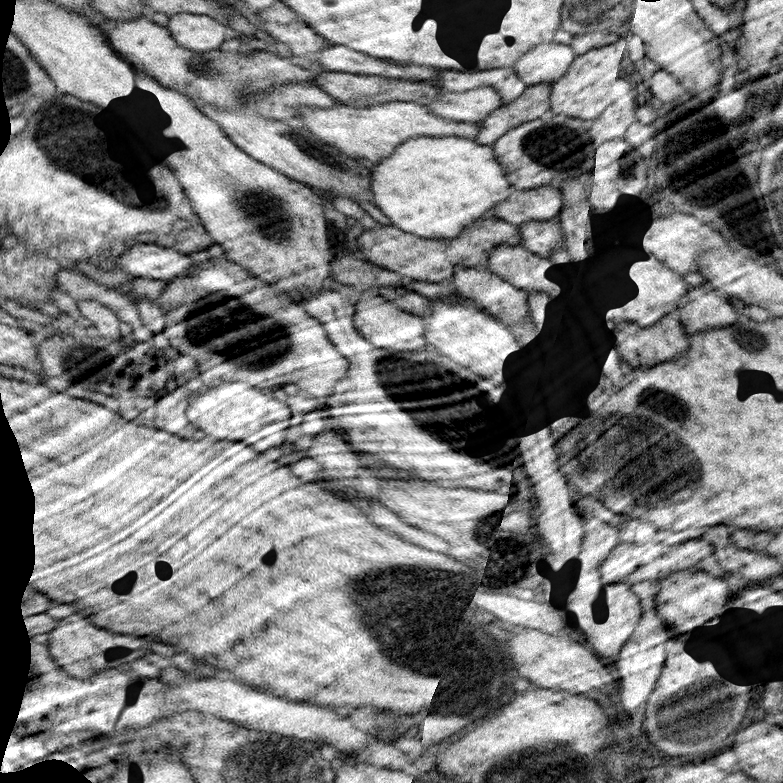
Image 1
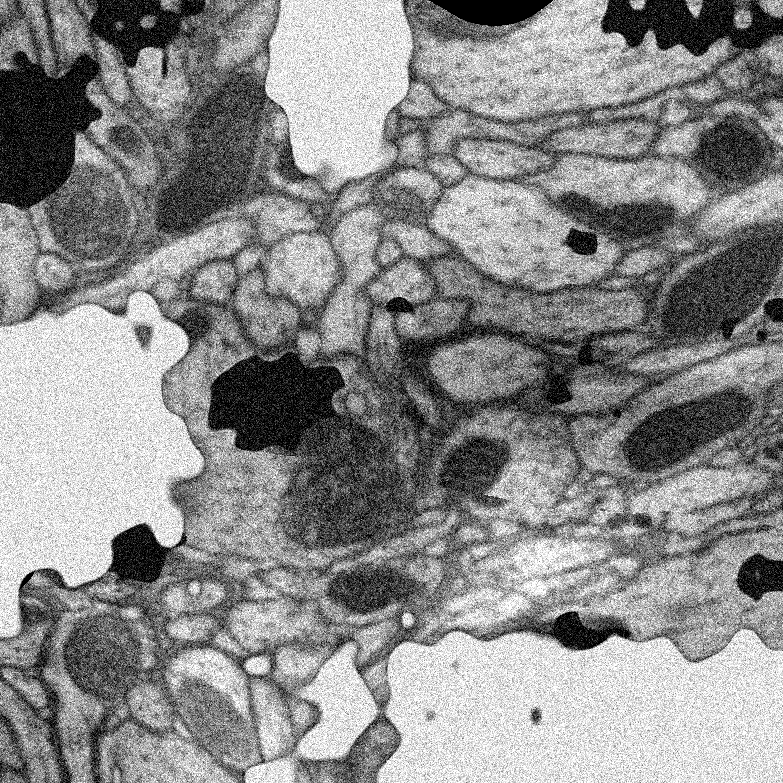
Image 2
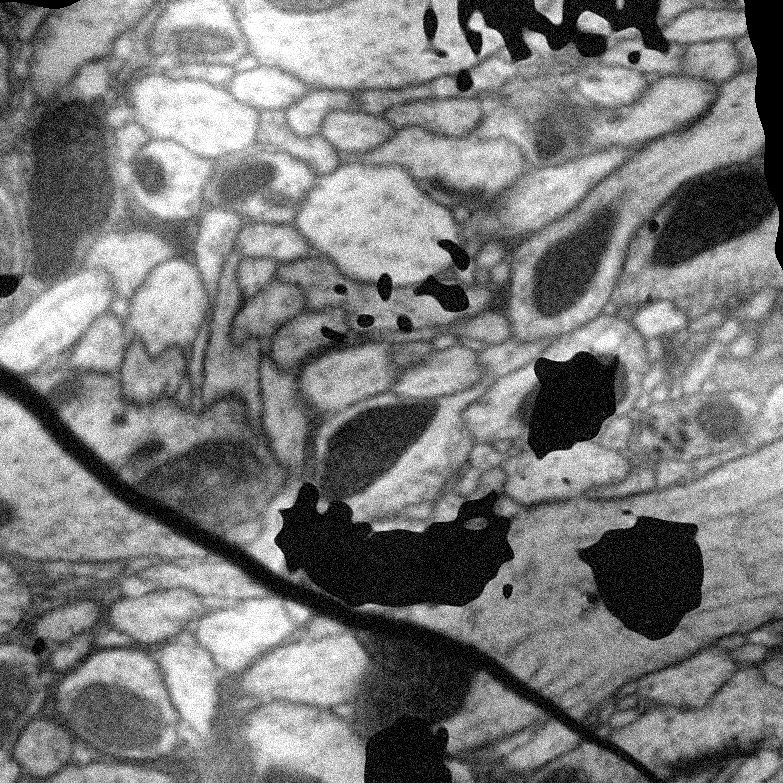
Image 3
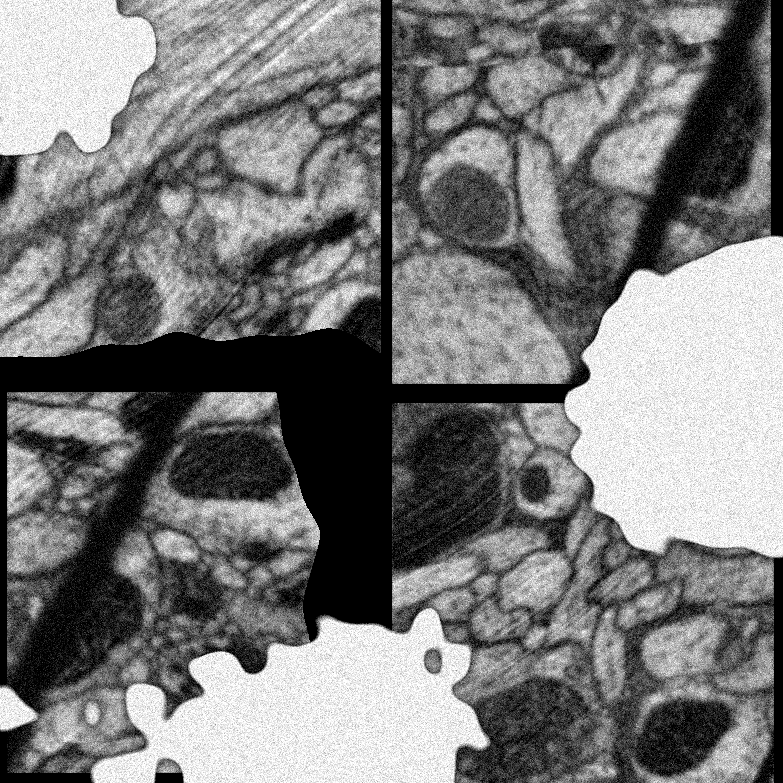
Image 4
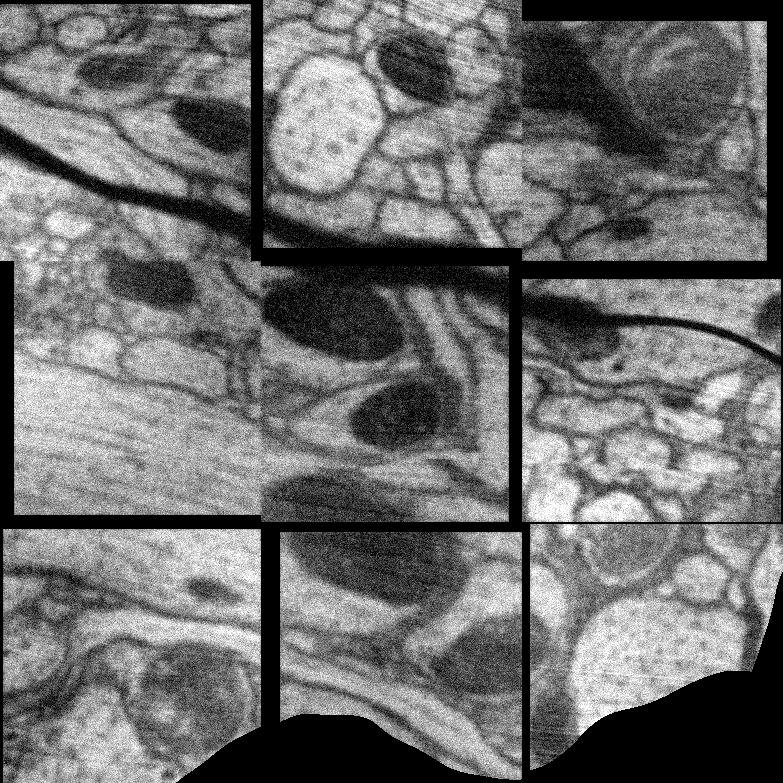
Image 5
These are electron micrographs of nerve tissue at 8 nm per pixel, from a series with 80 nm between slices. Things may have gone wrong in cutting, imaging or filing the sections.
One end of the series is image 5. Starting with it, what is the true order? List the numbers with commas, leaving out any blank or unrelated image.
5, 1, 3, 4, 2

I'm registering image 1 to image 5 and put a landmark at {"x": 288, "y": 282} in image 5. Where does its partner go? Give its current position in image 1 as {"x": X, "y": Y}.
{"x": 405, "y": 356}

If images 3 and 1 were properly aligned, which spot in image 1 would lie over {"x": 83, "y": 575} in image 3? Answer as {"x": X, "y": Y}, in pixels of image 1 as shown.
{"x": 754, "y": 545}

